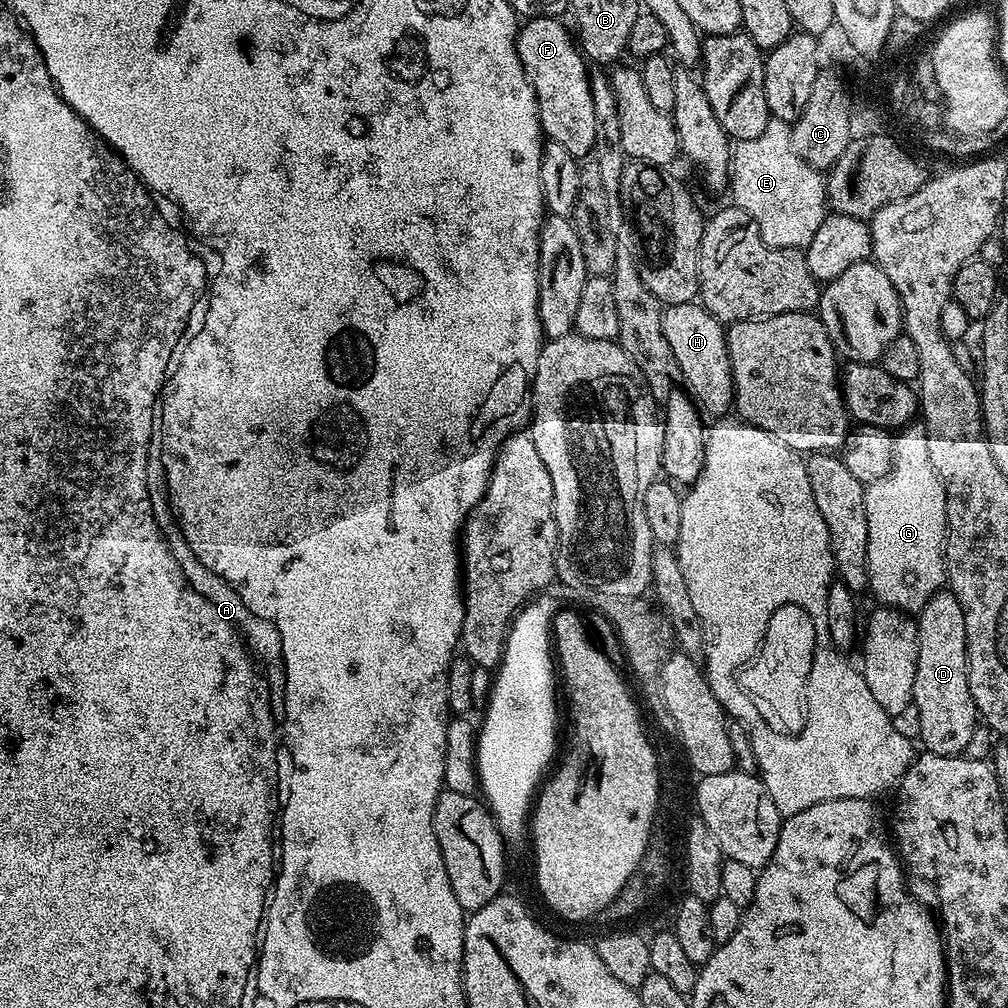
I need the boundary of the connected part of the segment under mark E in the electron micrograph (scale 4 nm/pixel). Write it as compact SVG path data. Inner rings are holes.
M776 117L768 120L765 130L758 138L744 139L735 143L728 188L730 193L732 192L733 205L750 214L759 228L760 237L771 248L807 249L828 214L825 175L812 164L806 163L793 150L791 125Z

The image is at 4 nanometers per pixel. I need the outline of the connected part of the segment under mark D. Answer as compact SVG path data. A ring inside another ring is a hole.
M950 590L935 592L918 613L916 641L918 662L912 703L918 706L918 715L922 717L919 743L924 743L923 747L934 754L961 755L977 728L978 713L968 681L966 618L958 598Z

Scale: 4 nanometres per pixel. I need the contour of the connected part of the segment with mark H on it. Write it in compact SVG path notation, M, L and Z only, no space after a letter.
M699 302L669 304L663 309L663 314L662 330L665 331L666 340L674 352L674 357L678 360L678 366L681 367L680 380L688 396L691 397L698 409L705 413L708 411L712 418L727 417L734 408L734 382L730 370L730 354L728 353L728 337L725 325L714 319Z

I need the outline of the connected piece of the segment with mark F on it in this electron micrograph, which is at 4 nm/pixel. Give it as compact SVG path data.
M554 16L525 19L516 34L516 50L528 81L536 91L541 133L551 143L570 150L572 156L584 158L595 146L594 103L585 57L564 22Z

